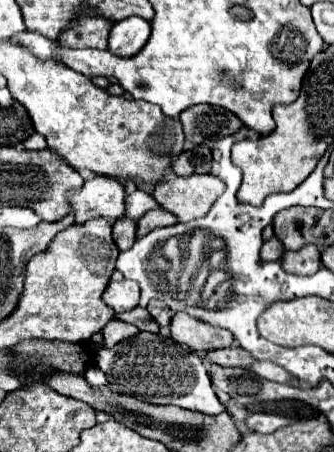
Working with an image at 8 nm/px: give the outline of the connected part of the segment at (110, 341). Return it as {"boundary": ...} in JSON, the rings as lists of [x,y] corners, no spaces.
{"boundary":[[[113,319],[113,321],[109,321],[105,325],[105,329],[101,333],[103,333],[103,347],[107,349],[107,347],[113,347],[115,343],[119,343],[119,341],[123,341],[127,337],[137,335],[139,329],[135,325],[129,325],[129,323],[123,323],[123,321]]]}

